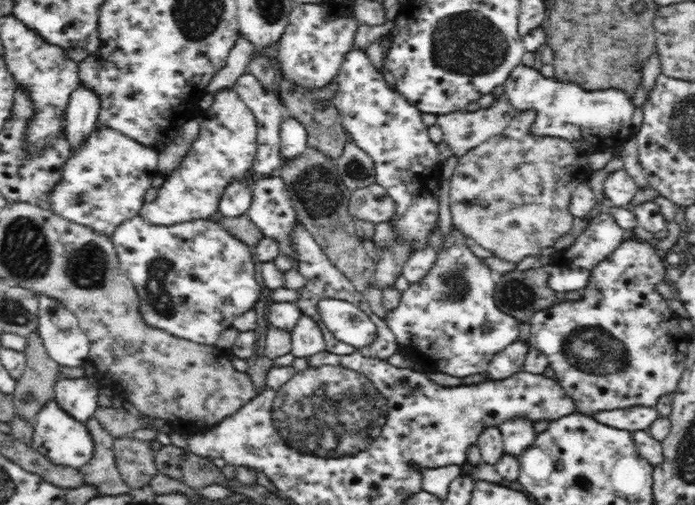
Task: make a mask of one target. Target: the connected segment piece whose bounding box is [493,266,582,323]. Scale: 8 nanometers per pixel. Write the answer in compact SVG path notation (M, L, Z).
M543 266L525 271L510 271L500 276L500 279L495 282L493 297L502 312L517 318L522 323L528 323L535 312L544 310L556 304L556 302L560 302L561 299L567 301L581 299L582 293L580 290L570 290L570 292L560 295L548 286L547 280L546 267Z

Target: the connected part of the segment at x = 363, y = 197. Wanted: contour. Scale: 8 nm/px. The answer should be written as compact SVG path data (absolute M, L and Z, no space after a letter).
M378 183L351 191L348 211L354 218L374 224L389 222L396 209L395 202Z

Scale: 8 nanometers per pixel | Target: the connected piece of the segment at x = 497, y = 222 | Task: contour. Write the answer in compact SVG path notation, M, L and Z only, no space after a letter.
M536 111L519 113L502 134L489 138L468 153L457 157L457 166L449 179L452 224L470 240L474 240L478 246L506 262L518 263L526 256L536 256L544 248L554 247L558 238L572 230L574 216L569 211L569 202L574 190L568 190L568 182L571 179L577 180L578 183L585 181L591 172L586 156L597 151L590 142L539 138L539 135L531 130L536 118Z

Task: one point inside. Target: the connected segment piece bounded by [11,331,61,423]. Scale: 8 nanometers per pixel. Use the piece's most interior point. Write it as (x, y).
(36, 386)

